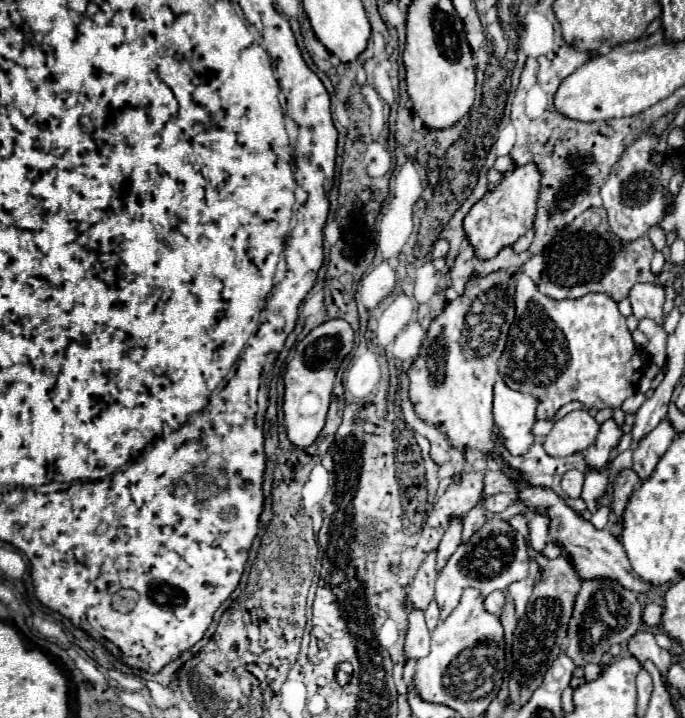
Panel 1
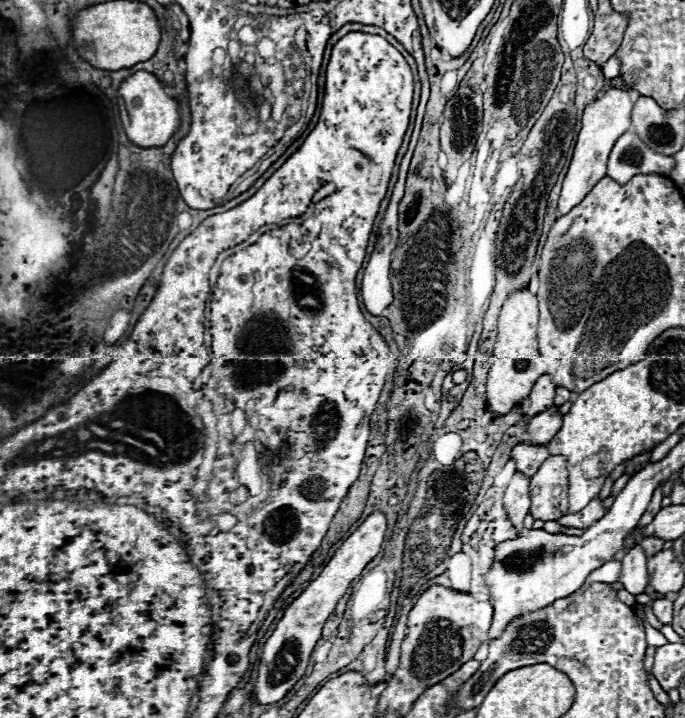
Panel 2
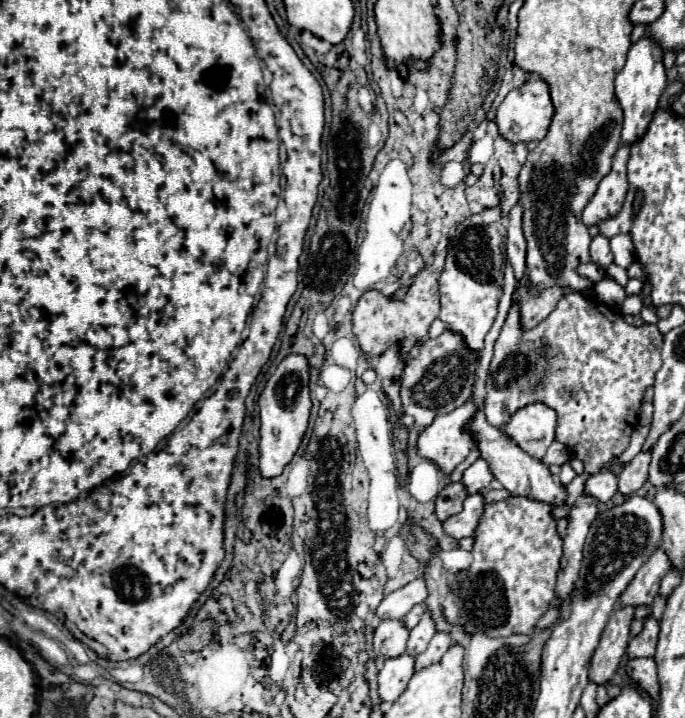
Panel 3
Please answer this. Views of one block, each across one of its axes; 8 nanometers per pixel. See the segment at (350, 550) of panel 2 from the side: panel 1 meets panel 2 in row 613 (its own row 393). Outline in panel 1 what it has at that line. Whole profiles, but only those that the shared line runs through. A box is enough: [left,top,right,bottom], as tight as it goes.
[284,318,354,448]

